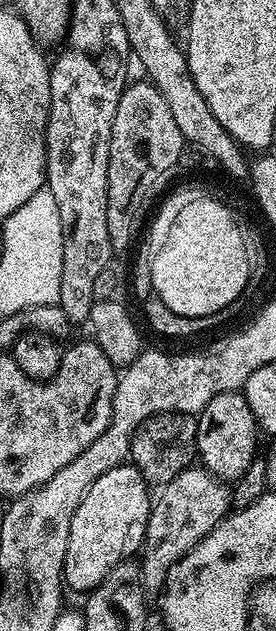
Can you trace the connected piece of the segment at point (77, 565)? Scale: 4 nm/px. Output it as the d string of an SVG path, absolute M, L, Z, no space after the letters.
M130 462L121 463L113 470L101 474L101 478L89 486L69 526L63 582L70 591L72 588L80 594L90 592L103 581L109 570L113 570L113 566L134 557L142 549L153 499L152 493L147 491L147 480Z

